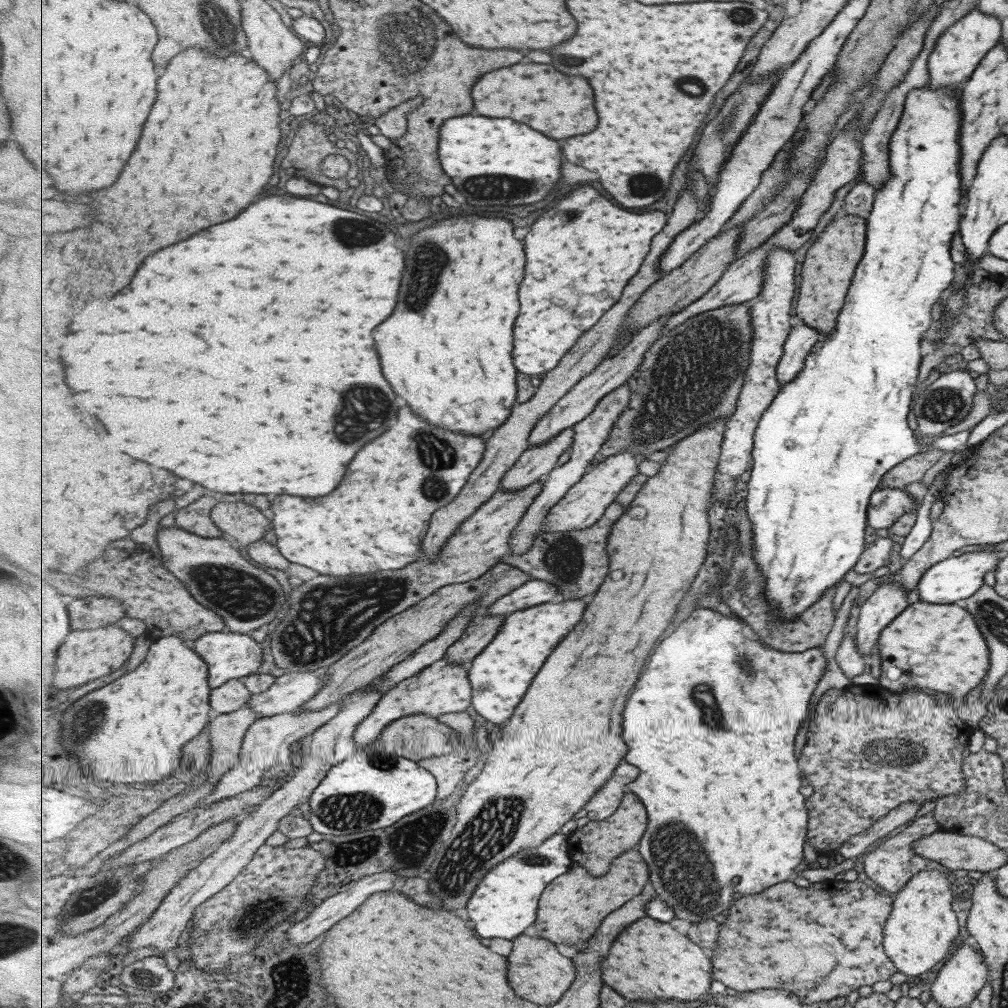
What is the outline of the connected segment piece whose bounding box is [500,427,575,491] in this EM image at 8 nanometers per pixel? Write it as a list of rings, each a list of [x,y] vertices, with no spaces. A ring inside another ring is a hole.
[[[571,427],[541,445],[530,446],[513,468],[505,472],[500,489],[517,491],[546,478],[557,467],[559,456],[571,449],[573,440],[575,430]]]

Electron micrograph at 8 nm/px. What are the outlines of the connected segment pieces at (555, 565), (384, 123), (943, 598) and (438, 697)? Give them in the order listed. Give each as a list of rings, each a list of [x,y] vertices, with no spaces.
[[[615,502],[607,507],[606,514],[595,523],[595,526],[564,533],[543,532],[535,539],[531,551],[521,555],[507,554],[501,558],[500,563],[519,567],[529,573],[533,579],[545,580],[557,585],[560,594],[560,599],[557,600],[559,602],[593,594],[609,574],[611,557],[610,552],[607,551],[607,544],[610,542],[610,532],[625,511],[626,506],[623,503]]]
[[[417,96],[413,100],[409,100],[397,108],[393,108],[390,112],[383,116],[379,116],[375,120],[375,125],[380,129],[380,134],[386,136],[390,140],[403,138],[407,134],[409,115],[423,103],[423,98]]]
[[[995,549],[963,553],[957,557],[950,556],[945,560],[931,565],[918,580],[916,593],[918,601],[932,604],[958,604],[963,599],[970,598],[983,584],[983,574],[995,570],[999,556],[1003,553]]]
[[[443,659],[424,668],[420,673],[399,682],[386,692],[374,711],[355,730],[355,745],[358,750],[372,748],[381,741],[381,734],[396,720],[409,715],[427,714],[435,717],[451,712],[465,712],[474,703],[474,688],[471,684],[469,666]]]

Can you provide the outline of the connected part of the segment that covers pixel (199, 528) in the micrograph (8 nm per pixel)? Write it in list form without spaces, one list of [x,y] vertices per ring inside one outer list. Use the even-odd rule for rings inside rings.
[[[203,496],[195,504],[179,509],[175,514],[175,526],[195,533],[203,538],[219,538],[223,536],[223,531],[215,524],[211,516],[213,508],[219,504],[217,498]]]

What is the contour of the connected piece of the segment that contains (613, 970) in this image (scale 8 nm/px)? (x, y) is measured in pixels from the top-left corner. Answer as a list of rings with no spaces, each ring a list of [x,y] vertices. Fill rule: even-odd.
[[[649,916],[637,920],[619,934],[619,940],[601,966],[604,982],[629,1000],[704,1000],[710,996],[714,980],[714,963],[706,949],[693,944],[671,924],[663,924]]]

